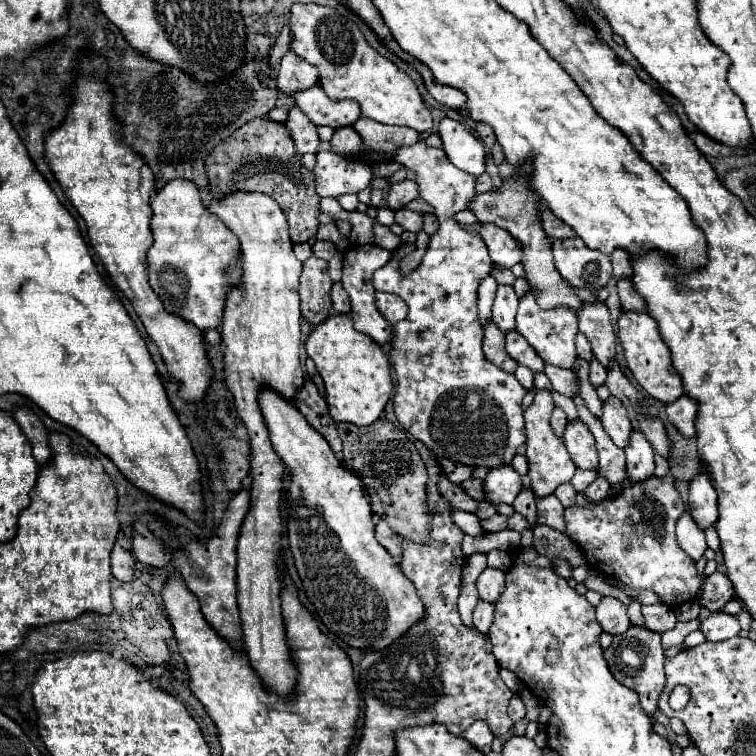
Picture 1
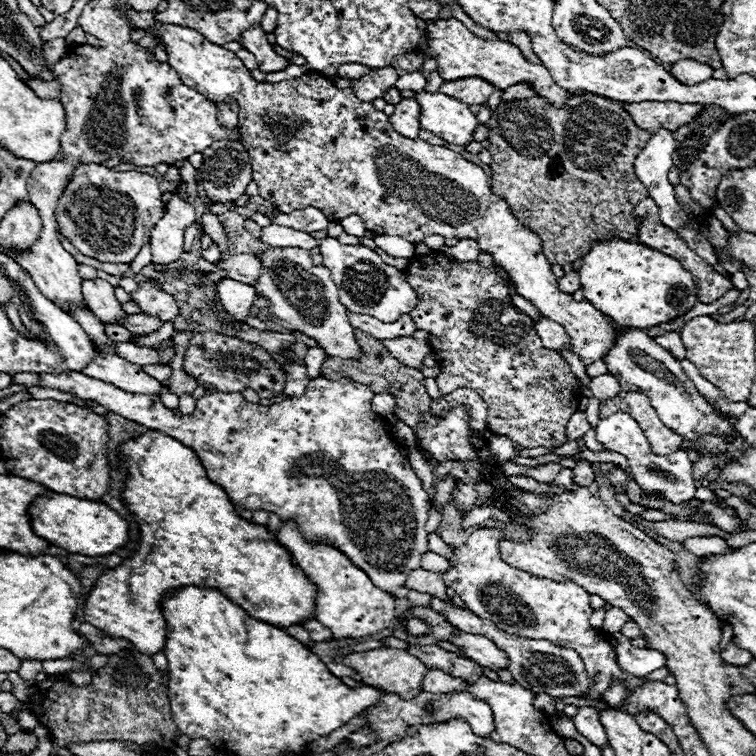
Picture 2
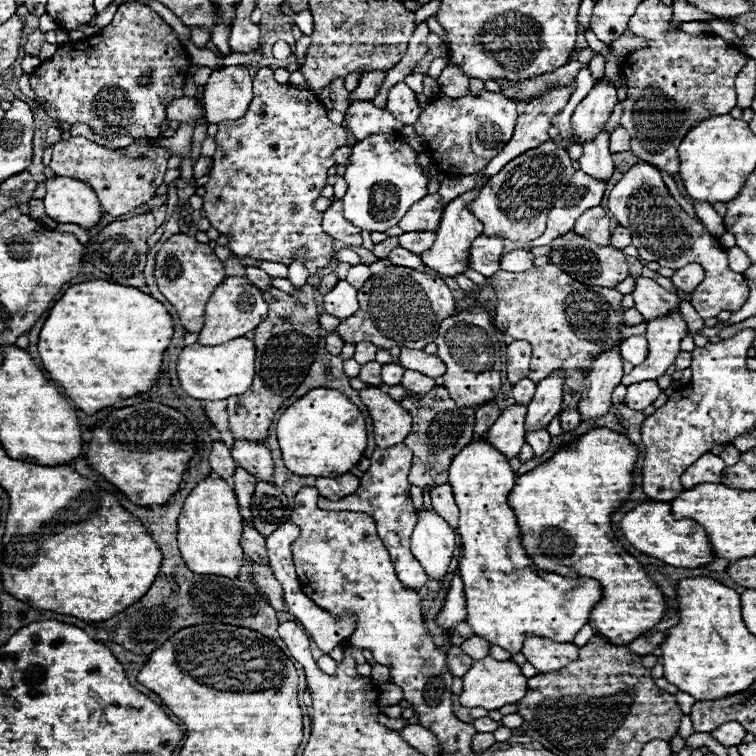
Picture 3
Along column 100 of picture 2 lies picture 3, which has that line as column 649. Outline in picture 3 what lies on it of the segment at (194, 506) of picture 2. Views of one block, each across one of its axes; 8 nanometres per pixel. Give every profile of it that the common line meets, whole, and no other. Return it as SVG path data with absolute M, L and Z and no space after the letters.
M594 428L580 436L574 446L558 450L542 466L518 476L516 486L508 496L508 502L518 518L526 554L534 560L538 568L572 578L588 576L596 578L602 584L604 596L592 610L588 624L598 636L612 640L612 644L630 644L632 640L636 640L636 636L652 630L668 610L668 602L660 592L658 584L648 576L642 564L622 548L622 544L616 546L616 536L612 530L612 512L616 512L632 492L632 472L636 460L638 450L632 440L620 436L618 432L608 432L606 428Z

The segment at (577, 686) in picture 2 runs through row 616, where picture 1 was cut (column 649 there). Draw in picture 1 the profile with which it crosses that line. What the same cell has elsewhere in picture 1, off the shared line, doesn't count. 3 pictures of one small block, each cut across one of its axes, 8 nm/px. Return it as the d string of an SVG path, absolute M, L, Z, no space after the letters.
M638 430L632 432L632 442L628 444L626 452L626 464L628 464L628 480L630 484L640 484L654 474L654 452L648 440L644 440L644 434Z

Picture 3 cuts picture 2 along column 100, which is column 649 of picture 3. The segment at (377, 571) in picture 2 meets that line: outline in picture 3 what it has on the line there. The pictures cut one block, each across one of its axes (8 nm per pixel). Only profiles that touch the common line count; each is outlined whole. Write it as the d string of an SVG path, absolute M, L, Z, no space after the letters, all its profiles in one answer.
M646 380L640 384L632 384L628 386L628 394L626 394L626 406L632 410L644 410L648 406L654 404L654 400L660 396L662 388L658 386L656 380Z

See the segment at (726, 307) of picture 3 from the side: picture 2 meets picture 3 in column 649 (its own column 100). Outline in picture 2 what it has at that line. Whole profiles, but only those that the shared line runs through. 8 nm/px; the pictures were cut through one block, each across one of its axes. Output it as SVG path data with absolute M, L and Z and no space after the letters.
M80 164L74 168L60 200L56 206L58 232L76 246L78 252L96 258L100 262L130 264L146 240L150 240L150 230L162 218L162 192L156 178L144 172L114 172L102 164Z

